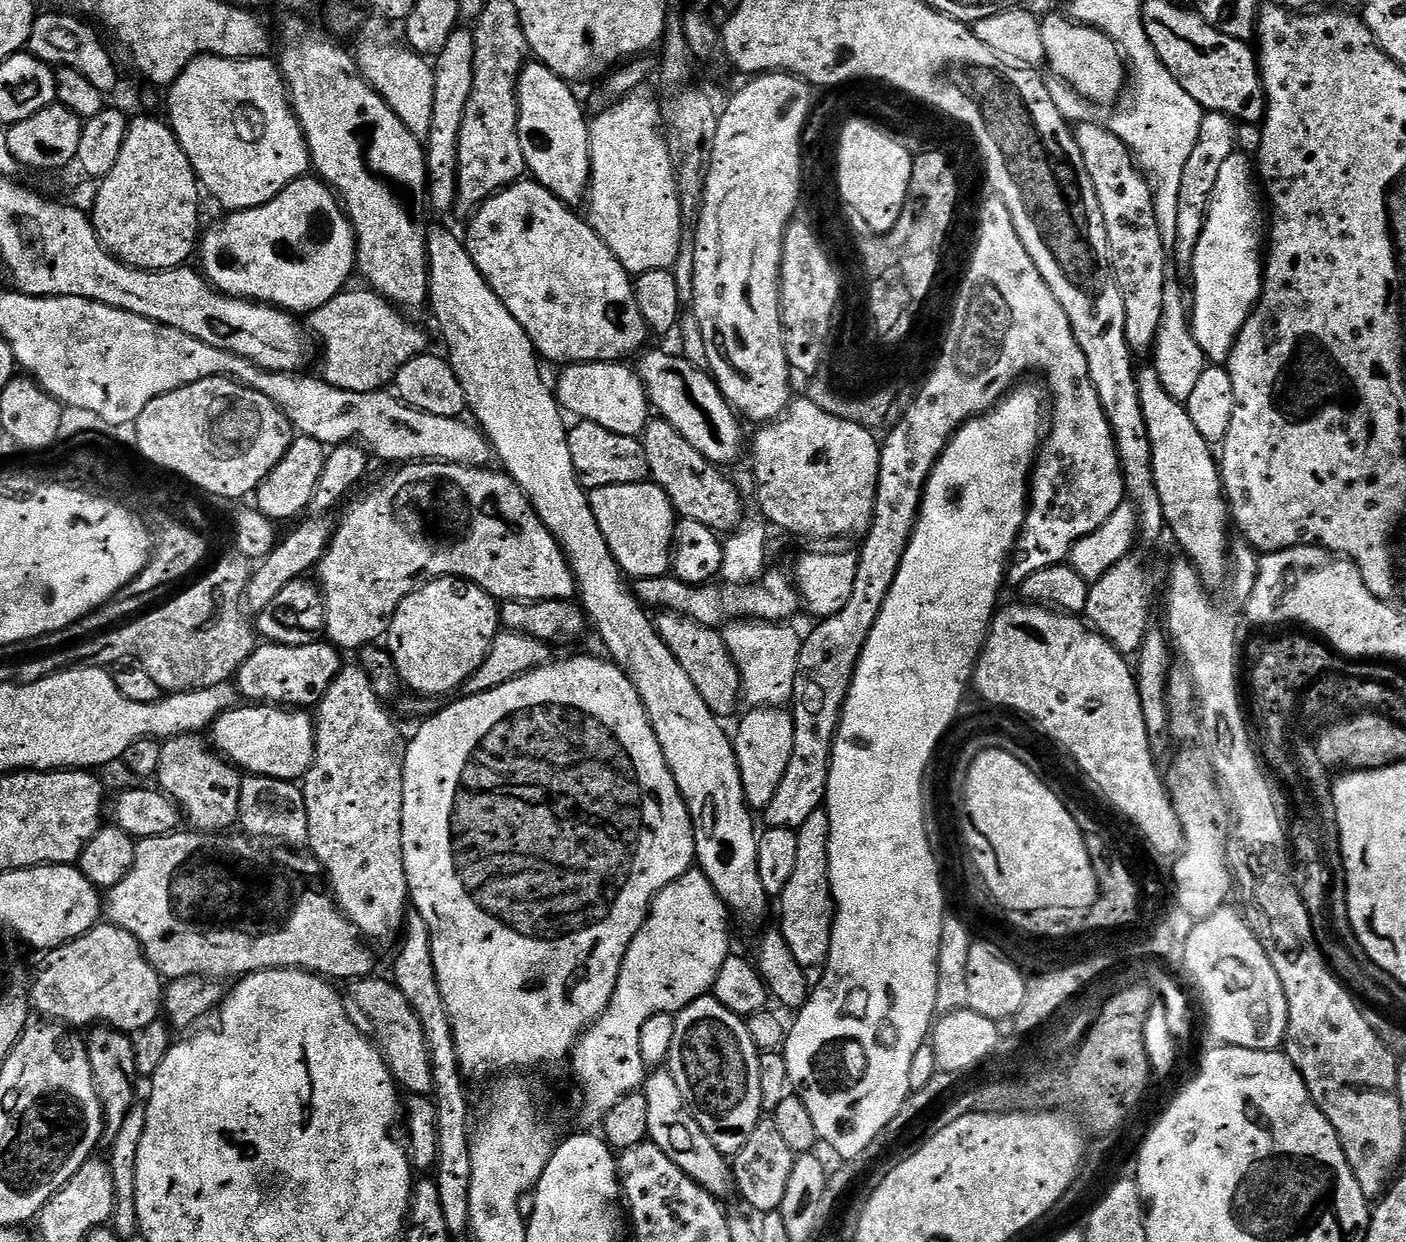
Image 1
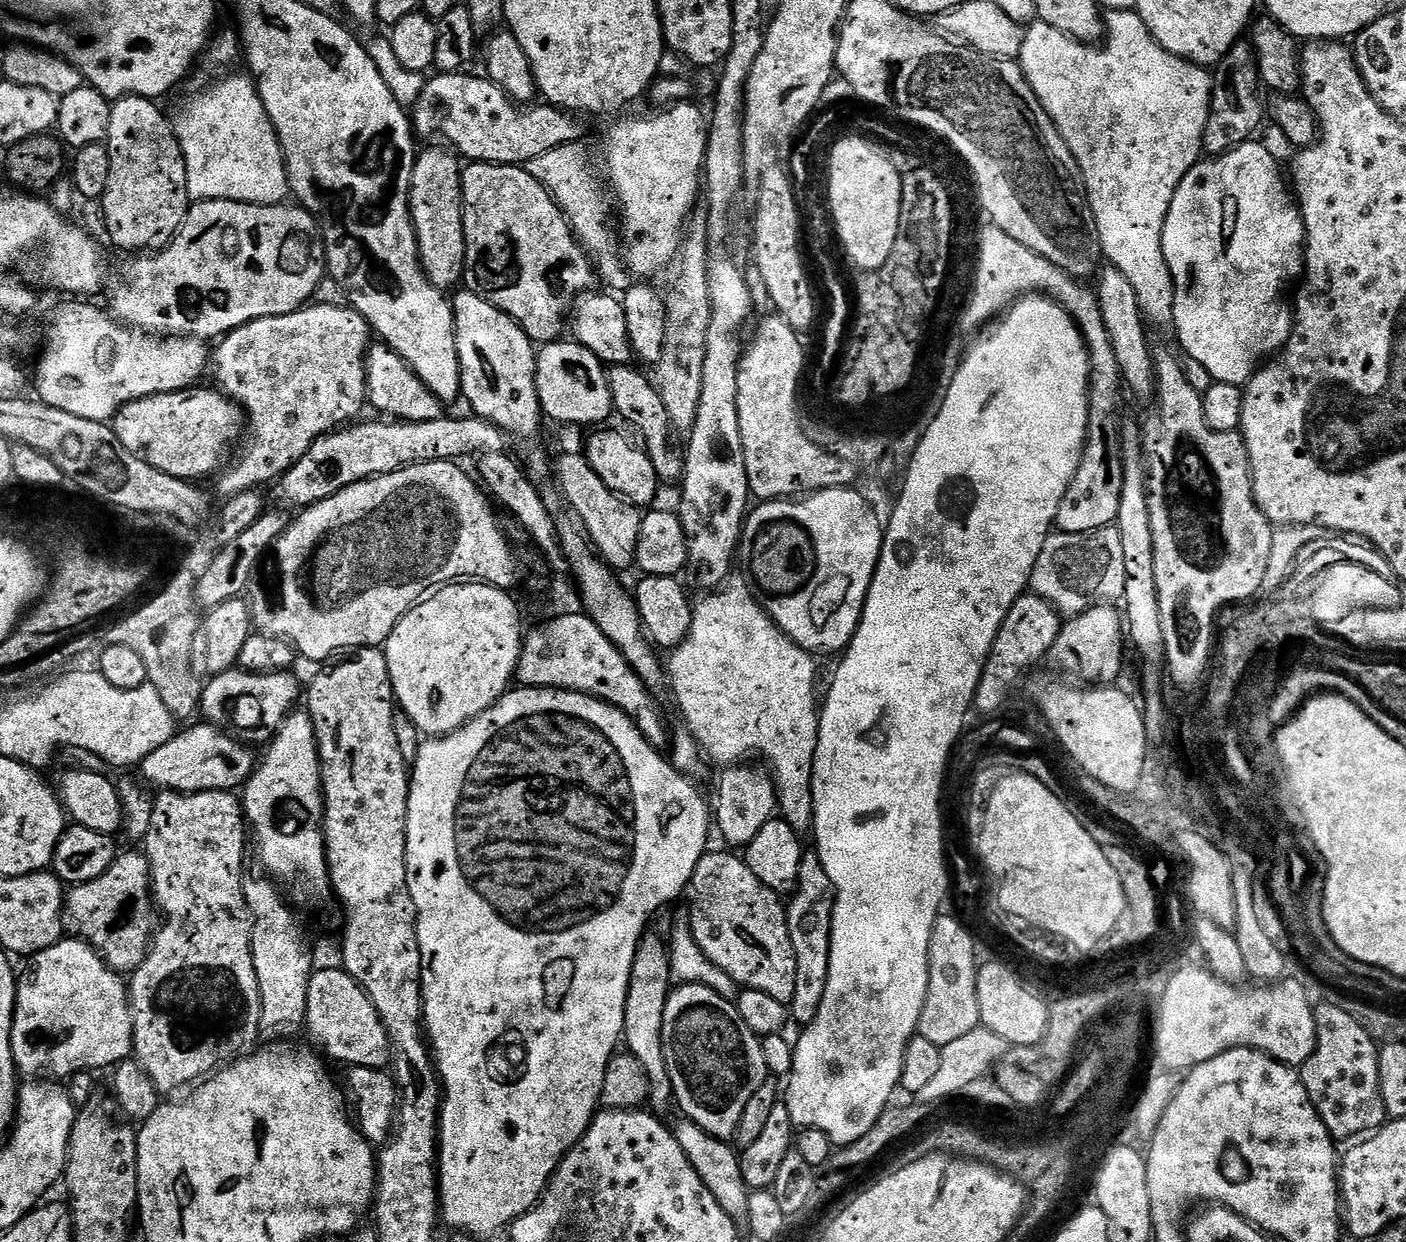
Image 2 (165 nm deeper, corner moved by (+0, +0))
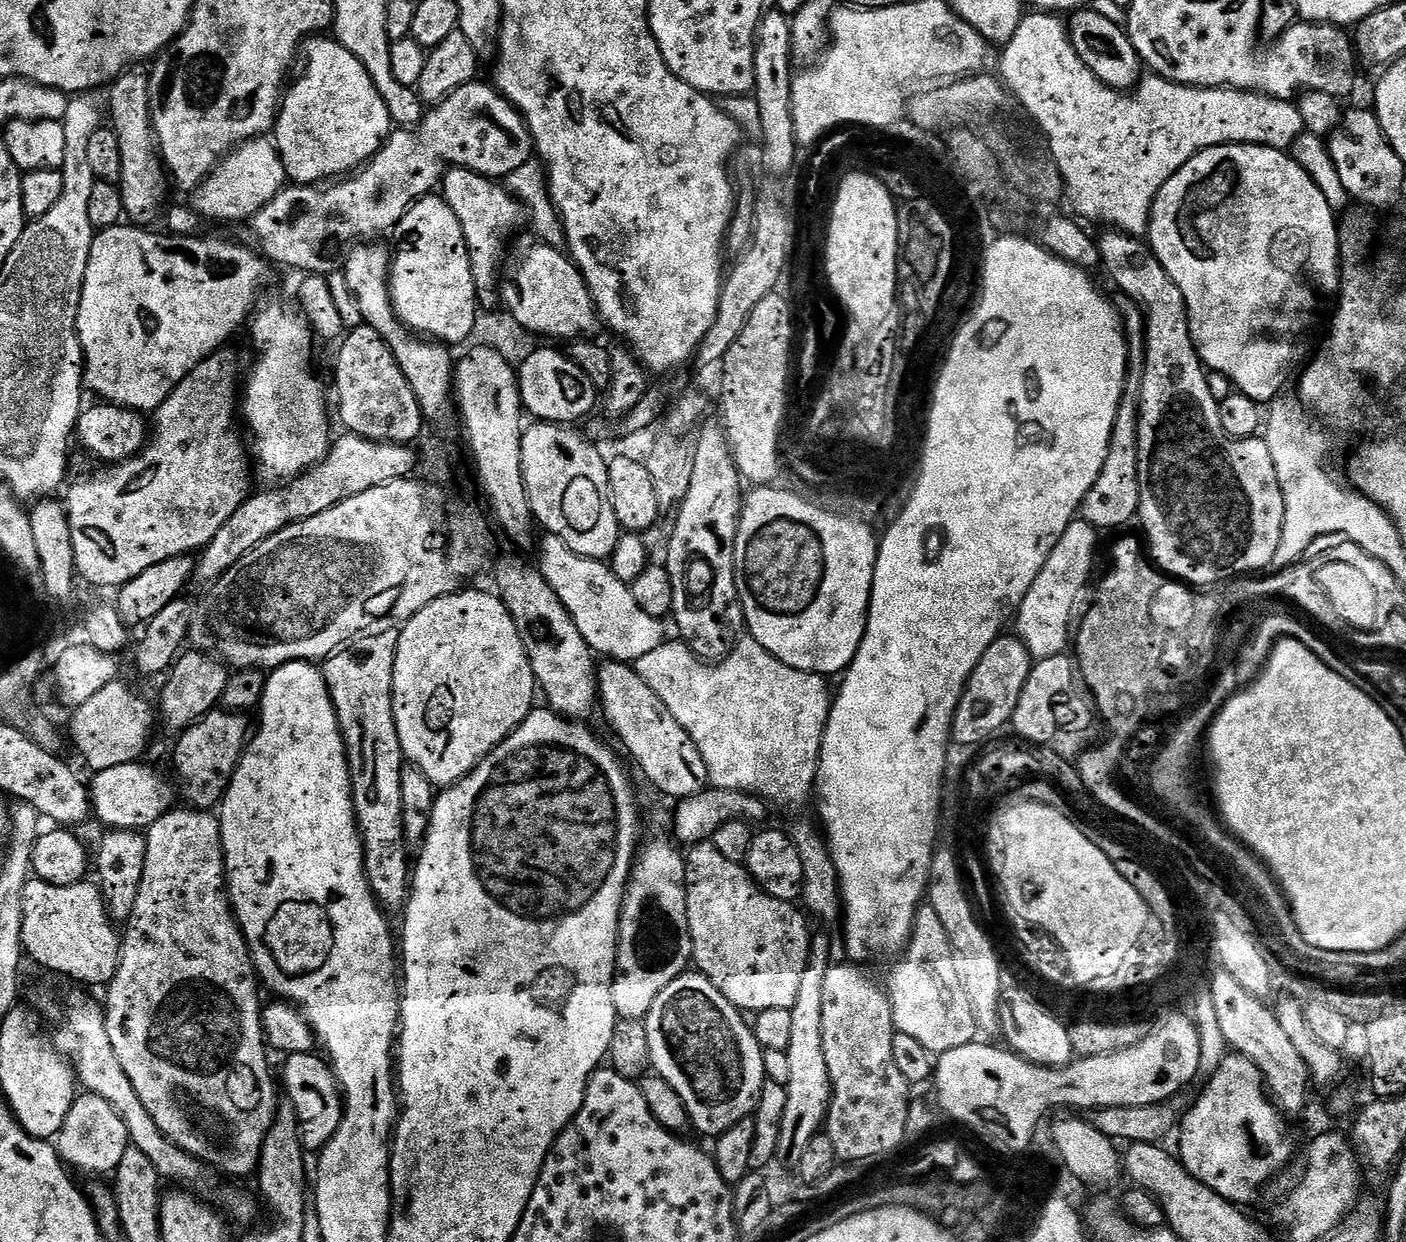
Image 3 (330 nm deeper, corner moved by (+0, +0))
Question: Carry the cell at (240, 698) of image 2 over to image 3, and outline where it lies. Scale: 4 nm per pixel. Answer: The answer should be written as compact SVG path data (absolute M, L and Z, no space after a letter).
M213 710L211 712L208 712L202 719L197 720L195 724L192 724L189 728L184 729L183 732L179 733L178 739L180 740L177 742L177 744L174 744L174 751L171 753L170 760L171 763L176 763L176 772L178 775L180 775L180 780L182 783L185 784L184 792L182 788L182 796L184 799L184 796L189 805L194 808L198 808L201 810L212 810L217 807L223 801L224 799L224 793L228 791L228 783L232 781L232 775L236 773L236 768L238 765L240 765L240 757L244 755L245 747L250 739L250 724L248 728L248 719L249 717L247 715L233 712L231 710Z

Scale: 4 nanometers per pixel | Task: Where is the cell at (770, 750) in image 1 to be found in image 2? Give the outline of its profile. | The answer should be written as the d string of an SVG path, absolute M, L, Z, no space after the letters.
M744 762L739 766L728 766L720 776L720 785L716 788L716 804L714 800L714 828L720 831L725 845L736 850L747 848L762 826L777 815L776 787L771 775L763 767L751 768L751 763Z

